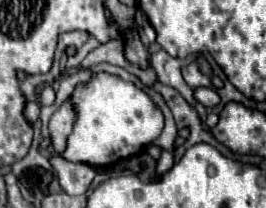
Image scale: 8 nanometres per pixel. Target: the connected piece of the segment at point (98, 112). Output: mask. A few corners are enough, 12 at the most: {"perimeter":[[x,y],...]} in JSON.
{"perimeter":[[104,72],[72,98],[62,158],[112,164],[148,148],[164,116]]}

